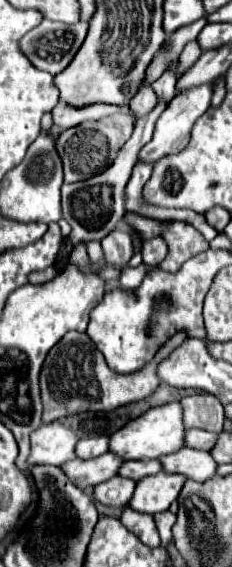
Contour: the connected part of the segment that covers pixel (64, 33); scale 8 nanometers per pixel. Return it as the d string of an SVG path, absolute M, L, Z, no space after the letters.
M43 19L35 29L31 29L25 37L21 37L19 45L25 57L37 69L57 75L71 63L85 35L87 35L87 23L83 21L67 25Z

